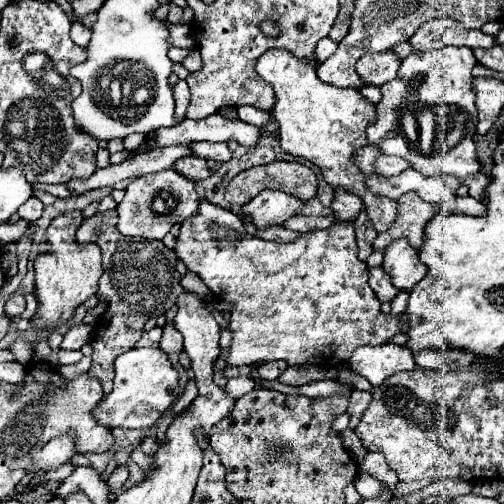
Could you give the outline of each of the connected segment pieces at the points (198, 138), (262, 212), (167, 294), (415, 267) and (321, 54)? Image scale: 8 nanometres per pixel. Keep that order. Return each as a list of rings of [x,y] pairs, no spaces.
[[[212,114],[202,120],[186,118],[184,124],[158,128],[154,134],[154,144],[158,148],[164,148],[172,144],[192,144],[192,142],[226,142],[230,138],[238,140],[238,144],[244,148],[254,148],[260,138],[260,130],[242,120],[228,120],[220,114]]]
[[[264,190],[256,198],[252,198],[248,204],[244,204],[240,214],[246,216],[256,228],[268,228],[268,226],[284,224],[302,206],[304,202],[280,190]]]
[[[110,210],[86,218],[76,230],[76,240],[88,240],[92,244],[98,244],[104,260],[98,296],[104,296],[108,300],[108,308],[100,318],[102,326],[96,326],[96,336],[92,340],[92,368],[88,372],[104,386],[112,384],[116,356],[128,352],[140,340],[148,318],[168,312],[176,304],[178,296],[186,292],[180,284],[176,256],[172,250],[168,250],[158,240],[128,240],[126,236],[120,236],[116,224],[118,212]]]
[[[394,240],[386,248],[382,270],[392,278],[392,284],[398,290],[406,292],[426,276],[426,266],[420,262],[418,252],[408,244],[408,240]]]
[[[322,38],[318,44],[316,44],[316,56],[318,56],[318,60],[320,62],[324,62],[326,58],[330,58],[334,52],[336,52],[336,48],[338,48],[338,44],[336,42],[332,42],[330,38]]]

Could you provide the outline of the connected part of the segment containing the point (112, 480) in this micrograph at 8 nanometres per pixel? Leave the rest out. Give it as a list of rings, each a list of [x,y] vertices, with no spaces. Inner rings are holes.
[[[118,466],[118,468],[112,472],[112,476],[108,478],[108,482],[106,482],[108,490],[118,490],[118,488],[122,488],[122,486],[126,484],[128,476],[130,476],[128,468],[126,468],[126,466]]]

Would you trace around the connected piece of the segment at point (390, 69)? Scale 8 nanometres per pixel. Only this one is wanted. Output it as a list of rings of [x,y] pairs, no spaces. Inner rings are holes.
[[[368,52],[356,62],[356,72],[360,78],[372,86],[382,86],[384,82],[396,78],[396,72],[400,68],[400,58],[392,52]]]

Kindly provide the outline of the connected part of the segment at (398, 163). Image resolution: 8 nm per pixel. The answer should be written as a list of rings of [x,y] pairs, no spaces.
[[[378,156],[376,164],[374,164],[374,172],[382,178],[390,178],[390,176],[400,174],[408,166],[410,164],[406,160],[400,160],[400,158],[394,158],[394,156]]]

